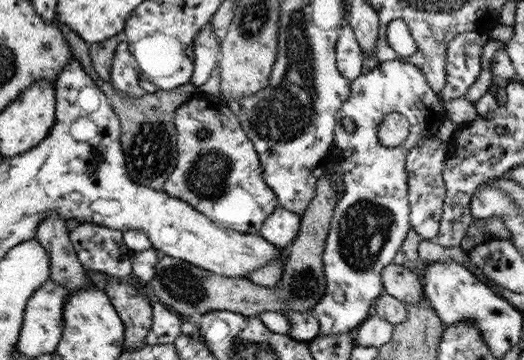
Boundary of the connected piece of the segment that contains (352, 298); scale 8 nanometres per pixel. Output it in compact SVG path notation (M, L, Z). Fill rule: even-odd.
M405 60L384 61L377 68L365 71L352 81L350 96L335 116L334 145L340 150L339 167L345 187L336 203L322 255L326 292L321 296L317 305L311 309L320 323L319 336L354 331L372 314L374 302L383 295L381 272L387 265L393 263L408 231L412 229L405 158L409 150L415 147L420 139L436 132L439 125L449 122L440 100L436 91L425 79L424 71ZM392 111L405 116L410 123L409 135L405 143L399 147L381 145L378 137L379 124ZM343 119L351 119L355 123L355 130L346 131L343 128Z

